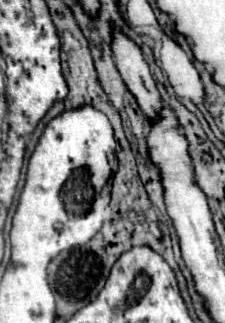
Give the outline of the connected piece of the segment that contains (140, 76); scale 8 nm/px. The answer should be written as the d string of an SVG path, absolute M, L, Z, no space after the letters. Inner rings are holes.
M112 26L112 52L118 72L128 90L136 96L138 106L146 112L148 118L156 118L162 108L162 100L140 46L120 28Z

